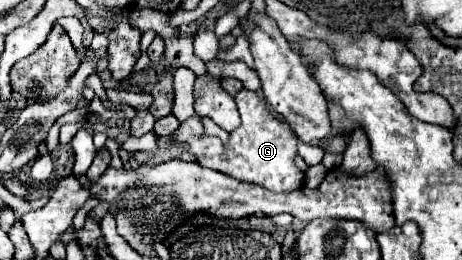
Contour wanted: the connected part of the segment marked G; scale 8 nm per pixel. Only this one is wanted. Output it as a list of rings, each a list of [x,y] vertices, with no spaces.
[[[244,88],[234,96],[234,100],[238,104],[242,124],[234,132],[230,132],[230,138],[226,144],[222,144],[220,138],[200,138],[202,122],[198,116],[182,122],[180,128],[172,134],[174,140],[186,142],[188,152],[204,168],[218,170],[240,182],[256,184],[270,192],[294,192],[298,188],[302,188],[306,174],[302,170],[298,170],[298,166],[294,164],[294,154],[296,154],[294,132],[286,124],[280,124],[274,116],[270,116],[270,110],[266,108],[266,104],[262,102],[262,98],[256,92],[250,92]]]

